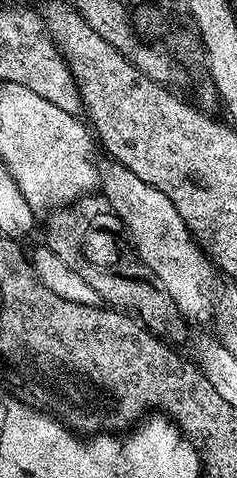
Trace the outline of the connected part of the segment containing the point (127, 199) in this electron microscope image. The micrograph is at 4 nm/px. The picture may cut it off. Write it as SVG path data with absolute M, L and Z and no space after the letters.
M111 161L108 164L101 171L101 193L123 222L123 231L131 238L130 250L134 258L147 268L154 282L175 302L184 320L210 324L213 319L213 296L217 291L217 271L210 258L195 242L185 221L181 221L181 213L173 209L173 201L169 201L161 189L153 189L153 185L141 181L137 173L119 163Z

